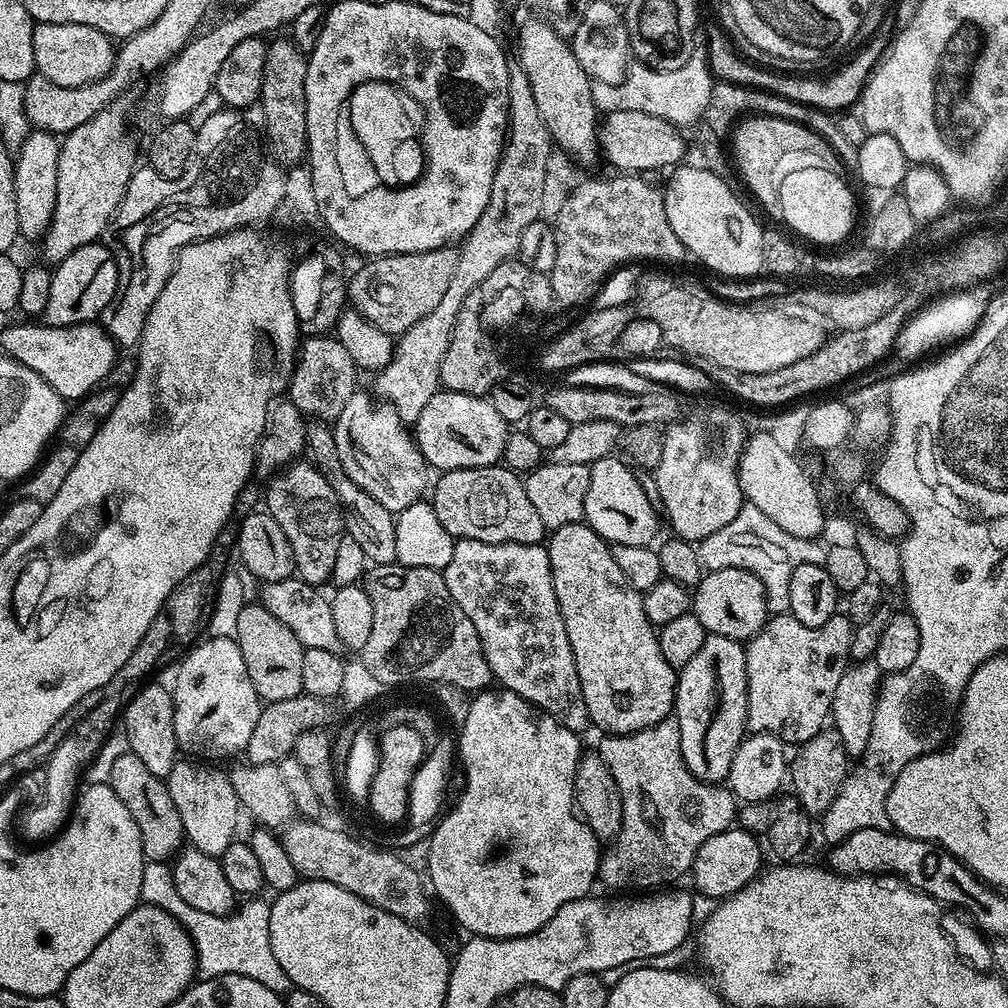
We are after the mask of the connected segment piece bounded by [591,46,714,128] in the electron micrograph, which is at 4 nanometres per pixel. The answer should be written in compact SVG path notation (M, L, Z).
M696 46L692 56L675 70L662 71L646 64L634 62L629 65L624 80L618 84L593 81L592 100L597 111L607 114L620 110L634 110L660 117L677 127L691 127L703 119L703 114L710 100L714 77L708 66L707 49Z

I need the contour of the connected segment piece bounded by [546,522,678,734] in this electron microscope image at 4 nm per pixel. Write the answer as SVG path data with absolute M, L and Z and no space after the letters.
M581 522L555 529L546 547L589 721L605 733L627 734L669 719L676 702L677 669L663 657L657 629L646 618L643 595L618 570L608 541Z

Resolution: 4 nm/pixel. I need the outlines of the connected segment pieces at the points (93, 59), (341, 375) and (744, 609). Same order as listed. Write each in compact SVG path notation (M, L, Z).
M37 23L32 30L34 38L34 62L39 75L50 78L50 82L58 82L58 86L86 86L95 80L108 75L114 59L113 41L102 30L94 26L81 24L42 24Z
M312 334L298 348L296 365L289 381L288 398L313 419L334 422L341 416L346 403L357 391L358 369L346 346L332 334Z
M741 568L705 571L694 589L692 612L708 634L741 642L751 640L770 619L770 605L762 582L757 576Z

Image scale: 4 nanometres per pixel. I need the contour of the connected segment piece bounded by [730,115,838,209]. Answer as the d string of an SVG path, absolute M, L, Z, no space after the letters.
M749 115L735 125L732 136L732 154L734 168L740 171L744 184L756 195L756 200L764 208L775 209L780 199L780 183L786 174L794 170L826 170L837 163L834 149L820 137L802 124L783 120L780 117Z

